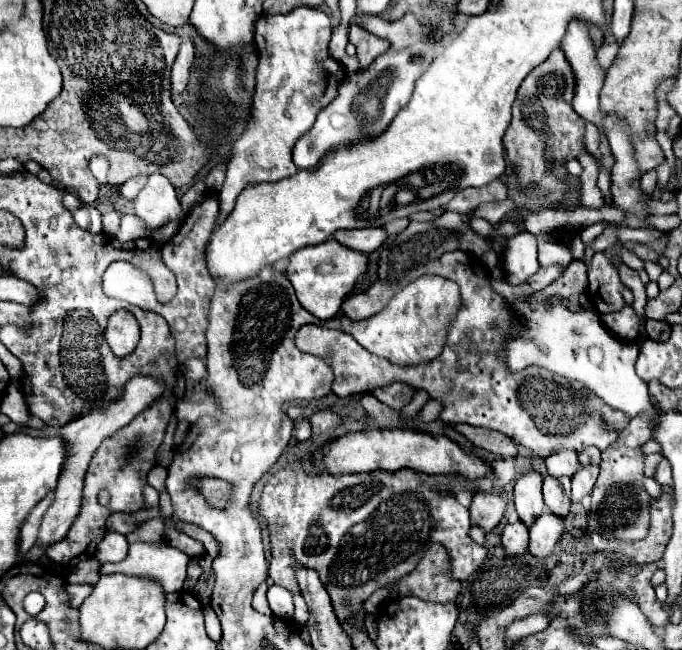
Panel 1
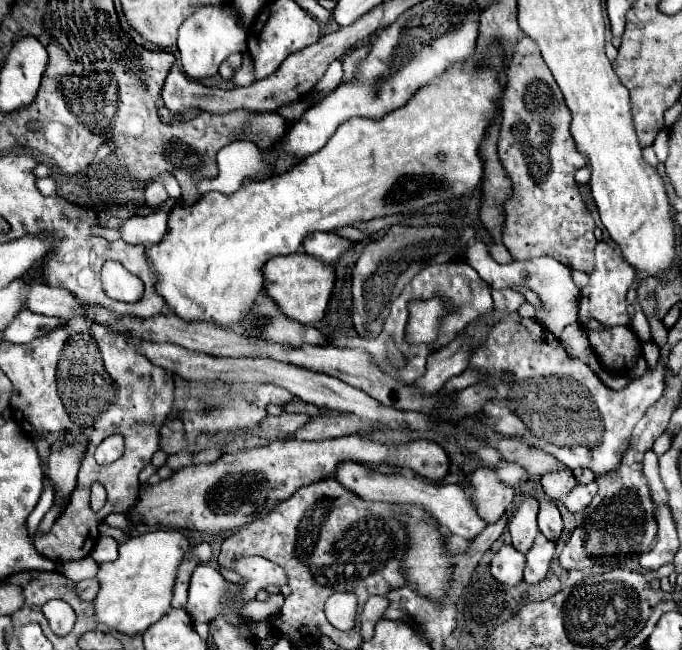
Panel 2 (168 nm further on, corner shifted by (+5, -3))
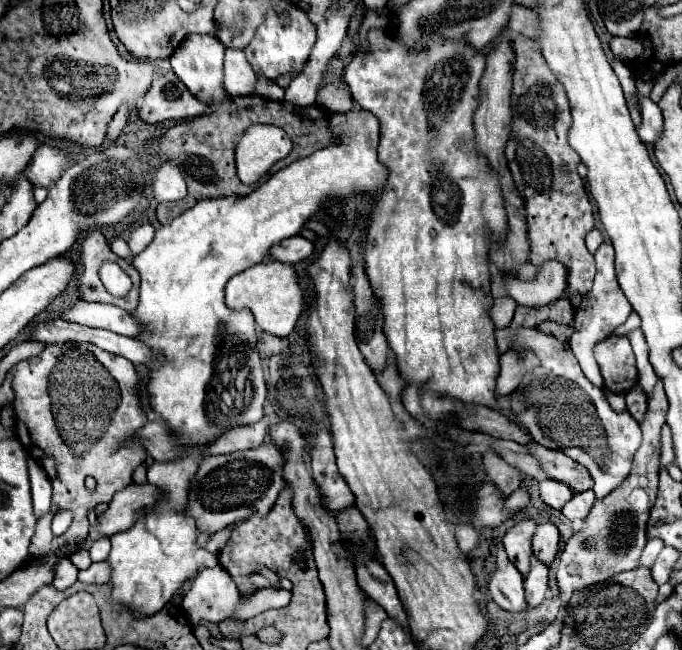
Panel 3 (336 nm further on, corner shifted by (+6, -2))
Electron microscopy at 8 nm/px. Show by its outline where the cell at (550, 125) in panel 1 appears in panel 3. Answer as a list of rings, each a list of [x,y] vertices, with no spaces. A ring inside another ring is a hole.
[[[518,34],[514,38],[514,52],[514,120],[506,144],[506,160],[526,208],[530,262],[540,266],[546,260],[560,260],[570,272],[566,296],[572,296],[572,292],[586,294],[596,274],[594,256],[584,244],[586,234],[594,228],[594,214],[584,190],[584,180],[576,172],[580,156],[566,140],[570,128],[568,98],[562,84],[548,70],[536,40]]]

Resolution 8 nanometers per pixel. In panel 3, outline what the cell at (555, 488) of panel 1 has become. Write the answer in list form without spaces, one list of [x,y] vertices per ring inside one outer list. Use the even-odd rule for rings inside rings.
[[[550,522],[546,524],[538,524],[536,534],[534,534],[534,554],[544,562],[544,564],[552,564],[554,556],[558,552],[558,542],[560,542],[560,534],[558,528]]]

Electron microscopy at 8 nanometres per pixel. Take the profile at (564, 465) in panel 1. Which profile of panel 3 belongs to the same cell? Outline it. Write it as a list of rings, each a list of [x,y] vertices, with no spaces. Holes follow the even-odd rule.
[[[542,480],[540,482],[540,498],[544,500],[544,504],[552,506],[552,508],[562,508],[570,498],[572,498],[572,490],[570,486],[558,482],[558,480]]]

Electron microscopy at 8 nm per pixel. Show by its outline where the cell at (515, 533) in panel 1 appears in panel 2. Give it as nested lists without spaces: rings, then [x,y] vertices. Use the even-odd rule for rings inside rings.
[[[503,545],[493,557],[489,571],[497,583],[515,587],[523,581],[523,569],[525,555],[519,555],[519,551],[515,551],[511,545]]]

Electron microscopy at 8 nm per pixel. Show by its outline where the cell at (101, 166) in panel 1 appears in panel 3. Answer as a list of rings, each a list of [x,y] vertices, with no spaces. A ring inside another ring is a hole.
[[[126,104],[120,106],[118,112],[108,125],[106,137],[110,140],[115,140],[125,127],[129,116],[129,110]]]

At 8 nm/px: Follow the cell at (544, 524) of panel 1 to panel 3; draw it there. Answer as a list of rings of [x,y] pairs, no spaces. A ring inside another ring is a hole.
[[[530,558],[532,566],[528,576],[524,578],[524,590],[526,590],[526,602],[528,606],[538,606],[544,596],[546,596],[546,588],[548,588],[548,566],[544,562],[538,562],[538,558]]]

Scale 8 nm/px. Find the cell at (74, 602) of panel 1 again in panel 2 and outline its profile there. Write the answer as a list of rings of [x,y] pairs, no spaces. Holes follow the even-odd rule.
[[[93,577],[93,579],[85,579],[85,581],[77,583],[77,591],[79,591],[79,597],[83,601],[93,601],[97,597],[97,591],[99,591],[99,579]]]

